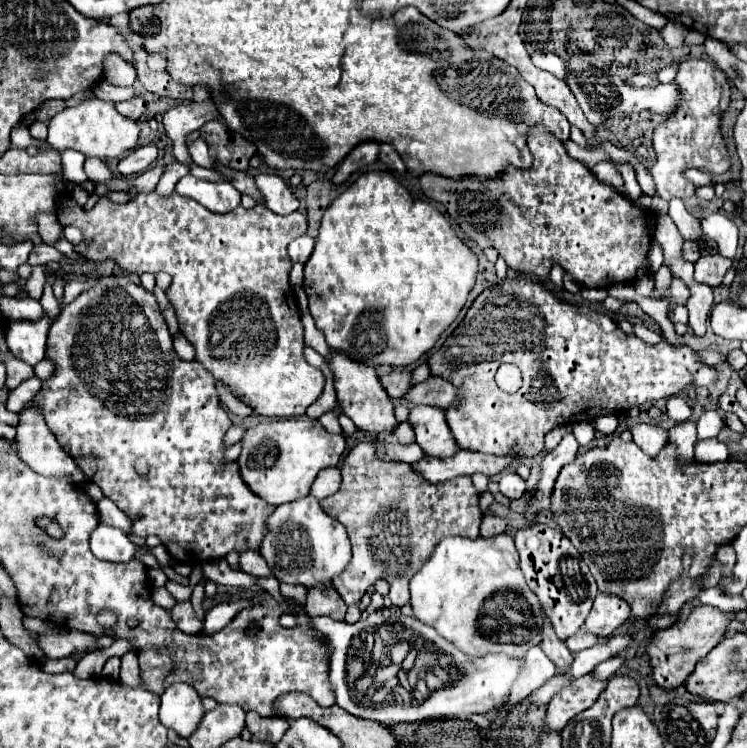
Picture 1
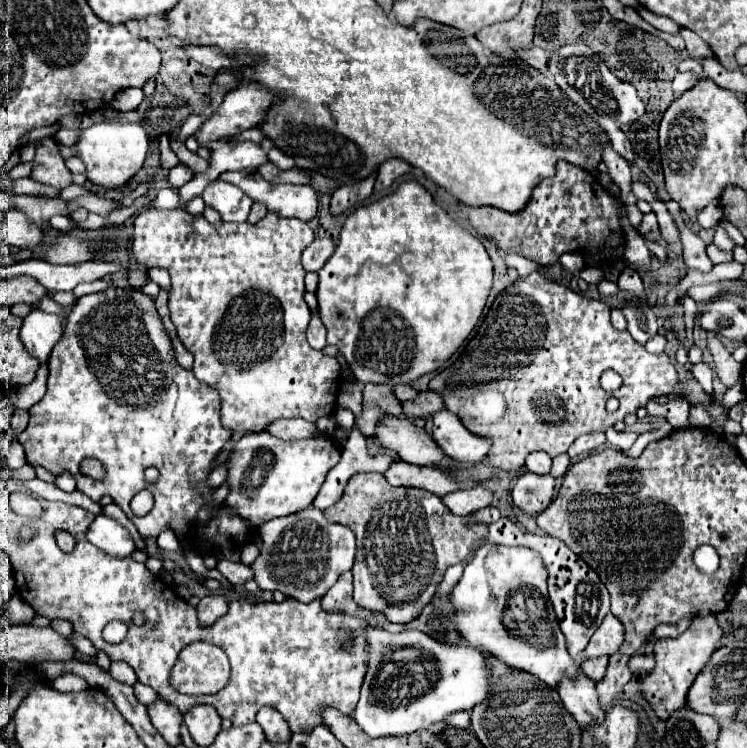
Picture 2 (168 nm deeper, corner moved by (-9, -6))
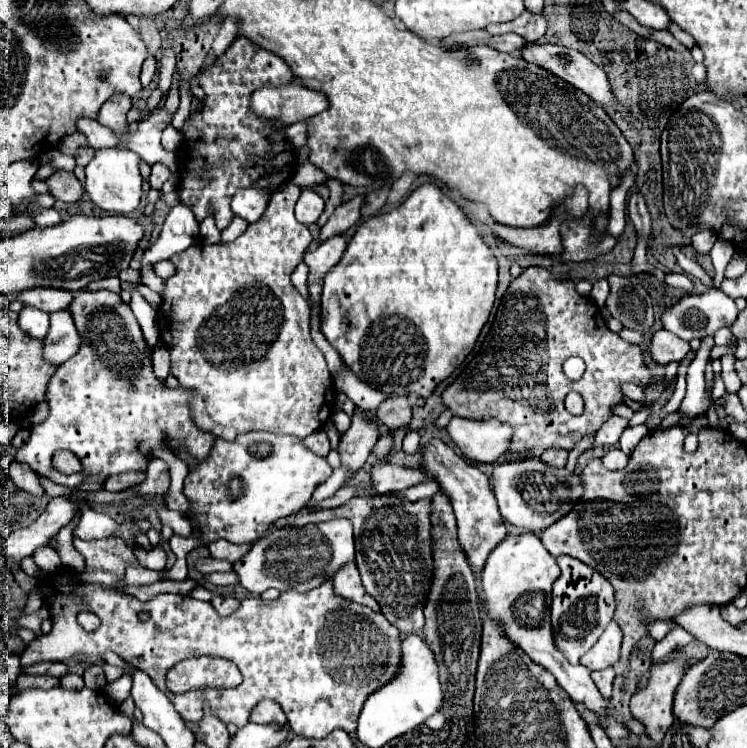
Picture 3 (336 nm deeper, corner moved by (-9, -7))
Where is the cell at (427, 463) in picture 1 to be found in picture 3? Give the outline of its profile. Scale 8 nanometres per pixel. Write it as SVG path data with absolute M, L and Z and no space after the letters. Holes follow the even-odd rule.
M375 463L371 467L371 483L377 493L395 493L411 485L427 481L427 475L419 469L407 469L391 463Z

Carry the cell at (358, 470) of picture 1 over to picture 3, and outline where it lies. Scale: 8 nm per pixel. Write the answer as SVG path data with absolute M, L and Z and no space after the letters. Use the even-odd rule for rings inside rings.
M359 485L363 497L353 497L337 509L299 509L297 513L275 521L275 527L303 527L307 523L331 521L335 517L347 517L355 527L357 567L361 573L363 587L377 599L383 615L395 625L401 635L421 633L423 629L423 607L433 581L433 555L431 555L431 501L421 499L409 503L395 495L375 495L369 485Z

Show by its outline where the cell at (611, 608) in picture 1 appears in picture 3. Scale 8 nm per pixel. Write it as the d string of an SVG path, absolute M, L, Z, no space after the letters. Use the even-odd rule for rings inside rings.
M611 621L601 639L581 657L579 663L591 671L607 669L619 661L619 651L621 651L621 629L615 621Z

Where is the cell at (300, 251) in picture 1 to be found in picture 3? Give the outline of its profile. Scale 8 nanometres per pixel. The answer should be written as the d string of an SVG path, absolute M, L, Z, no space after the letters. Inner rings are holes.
M337 235L321 243L315 251L305 253L305 263L309 265L309 281L323 279L325 273L331 271L341 261L345 249L347 249L347 239L343 235Z

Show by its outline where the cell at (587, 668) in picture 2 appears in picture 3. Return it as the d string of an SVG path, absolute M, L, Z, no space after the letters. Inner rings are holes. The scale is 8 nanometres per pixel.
M609 667L609 669L601 669L601 671L593 671L591 677L593 677L597 689L601 691L601 695L603 695L605 699L609 699L609 697L611 697L613 679L615 679L615 671L613 671L613 667Z

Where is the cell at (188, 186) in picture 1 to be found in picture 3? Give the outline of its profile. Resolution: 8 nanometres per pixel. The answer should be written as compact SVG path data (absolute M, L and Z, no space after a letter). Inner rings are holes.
M243 189L233 197L231 209L237 217L247 219L247 223L257 223L267 211L267 203L269 203L269 191Z

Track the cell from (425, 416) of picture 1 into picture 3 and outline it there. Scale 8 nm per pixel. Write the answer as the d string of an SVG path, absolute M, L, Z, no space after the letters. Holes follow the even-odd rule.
M453 417L447 425L449 437L463 451L463 455L475 463L495 463L511 443L511 425L497 419L473 421Z

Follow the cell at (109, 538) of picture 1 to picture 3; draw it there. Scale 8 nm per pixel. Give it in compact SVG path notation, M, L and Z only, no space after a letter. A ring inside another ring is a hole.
M83 503L81 519L79 519L77 527L73 529L73 535L83 539L83 541L93 541L93 539L111 537L117 531L119 531L119 523L117 521L113 521L105 513L93 511L88 503Z

